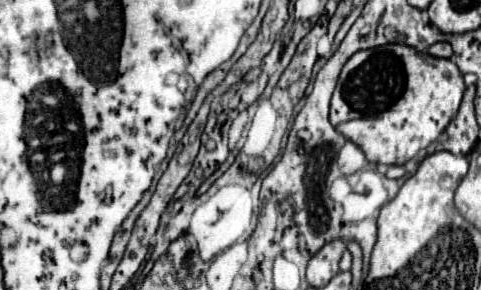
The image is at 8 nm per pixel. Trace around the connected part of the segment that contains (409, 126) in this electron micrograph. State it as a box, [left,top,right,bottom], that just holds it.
[330,44,464,164]

